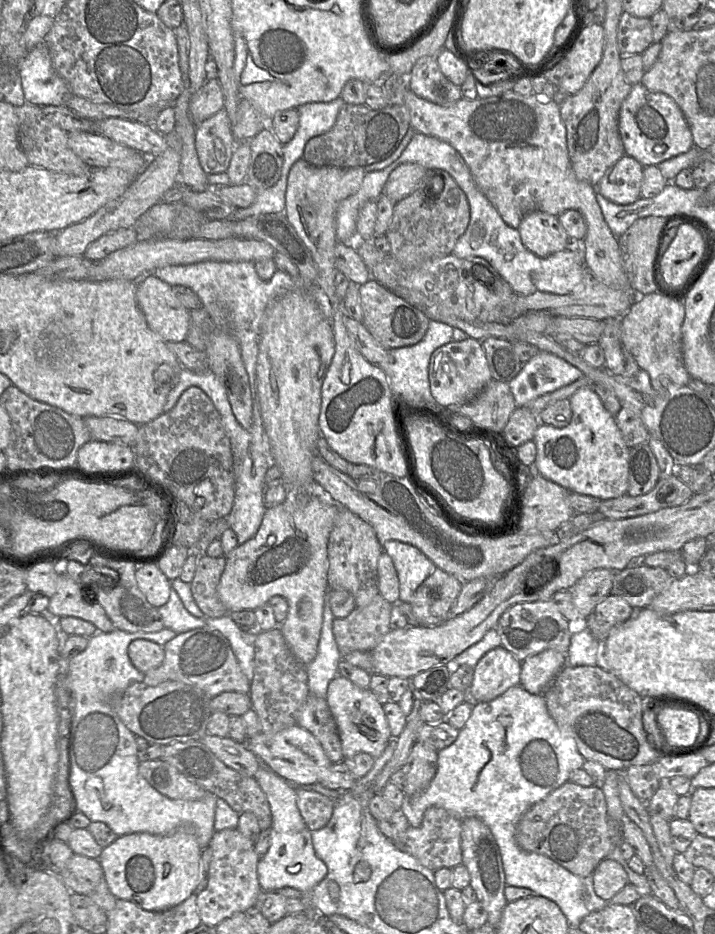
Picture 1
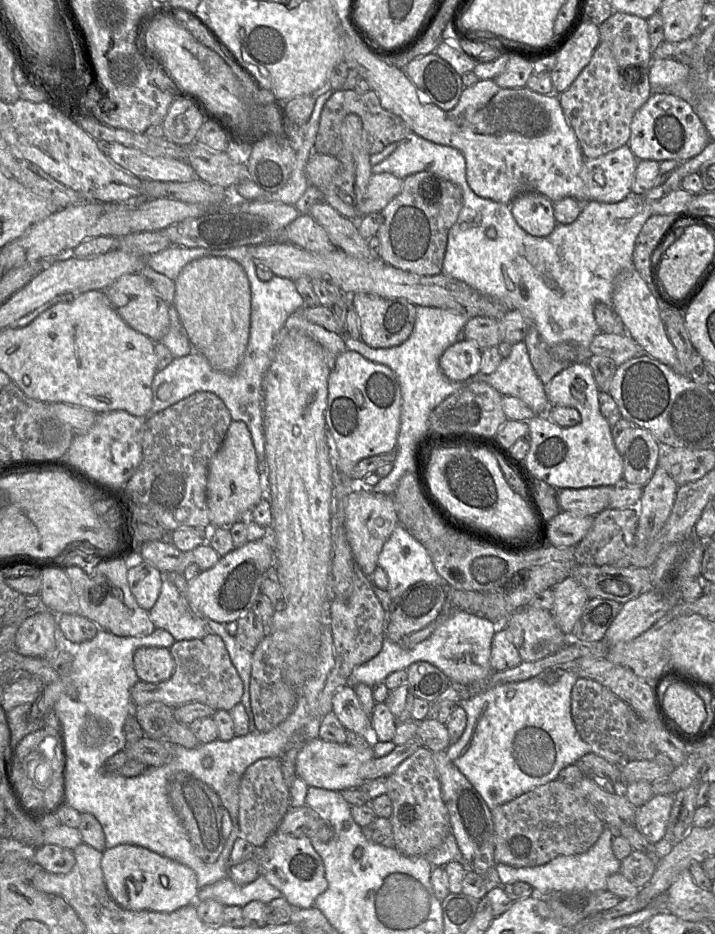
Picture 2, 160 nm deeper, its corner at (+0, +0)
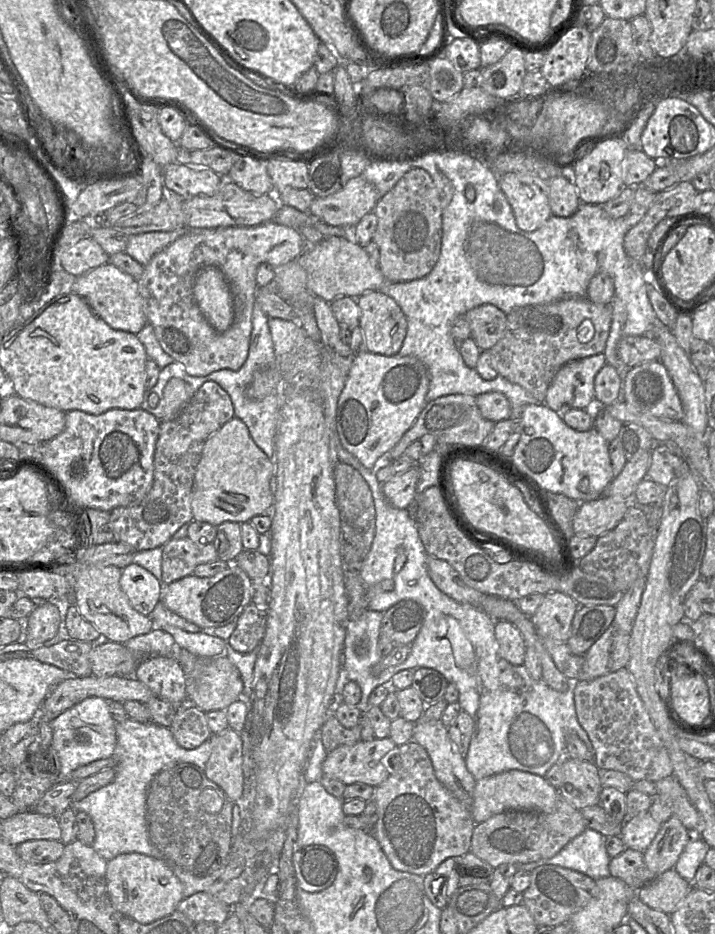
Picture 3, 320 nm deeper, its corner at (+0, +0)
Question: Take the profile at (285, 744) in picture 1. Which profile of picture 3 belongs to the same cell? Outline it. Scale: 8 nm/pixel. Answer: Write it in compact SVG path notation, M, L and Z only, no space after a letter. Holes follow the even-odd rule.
M390 737L340 746L327 753L322 764L323 774L346 786L365 783L377 787L388 776L382 758L395 747Z

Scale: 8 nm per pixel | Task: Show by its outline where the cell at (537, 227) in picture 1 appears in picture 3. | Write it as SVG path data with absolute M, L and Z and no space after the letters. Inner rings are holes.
M507 173L498 182L521 230L535 231L552 216L548 181L531 174Z

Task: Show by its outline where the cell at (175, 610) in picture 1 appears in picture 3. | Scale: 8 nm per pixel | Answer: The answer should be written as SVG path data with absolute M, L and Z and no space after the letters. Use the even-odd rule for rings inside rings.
M154 621L153 628L169 633L177 645L197 657L213 657L222 655L225 652L226 641L204 631L193 633L166 623Z

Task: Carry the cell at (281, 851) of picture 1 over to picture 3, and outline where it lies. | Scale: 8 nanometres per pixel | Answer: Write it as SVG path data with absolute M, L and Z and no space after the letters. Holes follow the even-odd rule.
M323 845L304 846L293 852L292 863L297 886L310 893L327 889L335 881L338 862Z

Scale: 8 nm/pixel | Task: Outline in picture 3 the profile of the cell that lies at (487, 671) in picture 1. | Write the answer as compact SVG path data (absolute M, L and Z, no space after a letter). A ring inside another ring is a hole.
M495 622L495 637L500 654L509 663L519 666L524 664L526 646L520 631L510 622Z

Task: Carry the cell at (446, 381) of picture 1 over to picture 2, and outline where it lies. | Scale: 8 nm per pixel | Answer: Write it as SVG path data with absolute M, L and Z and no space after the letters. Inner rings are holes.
M456 341L439 359L442 373L453 381L465 381L480 372L482 349L473 341Z

